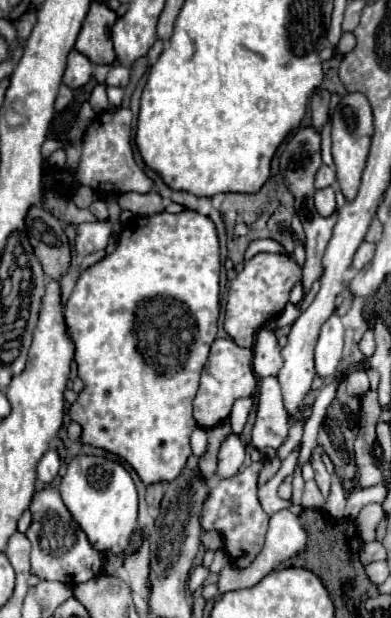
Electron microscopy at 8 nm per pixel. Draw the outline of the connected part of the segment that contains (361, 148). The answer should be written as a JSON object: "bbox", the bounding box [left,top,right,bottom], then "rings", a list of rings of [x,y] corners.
{"bbox":[331,93,373,201],"rings":[[[349,93],[343,101],[341,107],[333,113],[333,129],[331,129],[331,139],[333,139],[333,161],[337,169],[337,183],[341,193],[345,195],[347,201],[353,201],[359,191],[361,183],[361,173],[367,163],[369,155],[369,145],[371,145],[371,135],[373,135],[373,113],[367,97],[363,93]]]}

